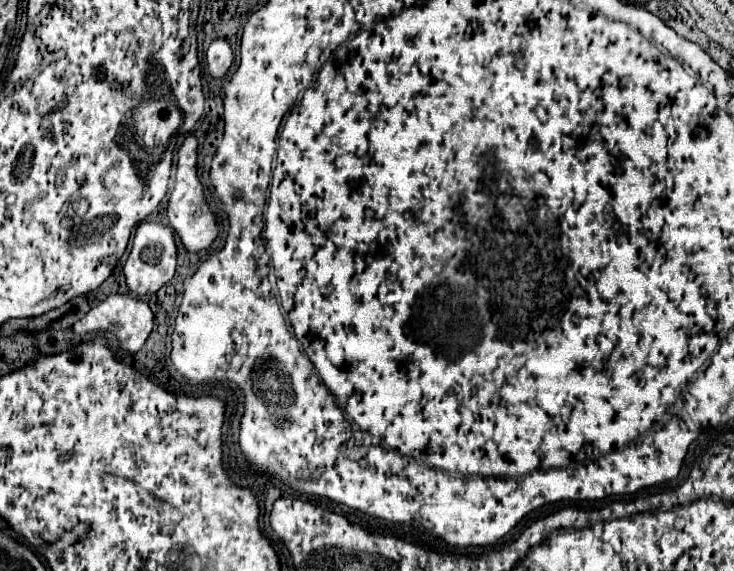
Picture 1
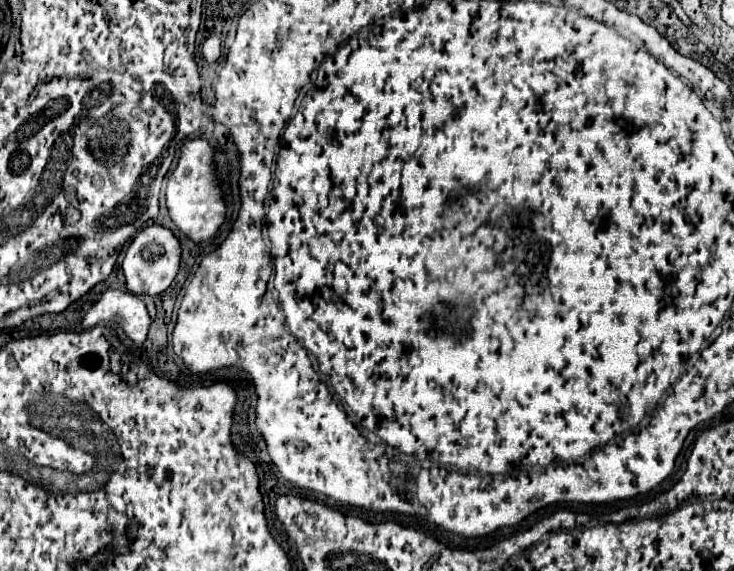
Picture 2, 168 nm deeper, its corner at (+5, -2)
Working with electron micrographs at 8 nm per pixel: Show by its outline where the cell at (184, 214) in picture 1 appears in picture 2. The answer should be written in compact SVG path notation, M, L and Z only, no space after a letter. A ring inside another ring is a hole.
M202 138L184 140L180 146L178 166L170 174L166 186L166 204L168 204L170 218L178 226L178 230L194 244L210 240L218 232L220 224L224 222L226 208L214 176L212 158L214 158L214 150L208 146L206 140Z

